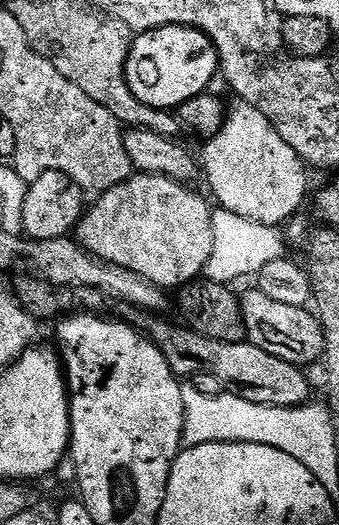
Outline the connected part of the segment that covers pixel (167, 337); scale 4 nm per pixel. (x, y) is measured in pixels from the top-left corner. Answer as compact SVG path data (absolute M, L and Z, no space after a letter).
M132 309L127 313L127 322L152 340L152 344L166 357L170 369L178 377L218 377L218 381L222 381L246 401L267 407L302 407L313 398L312 387L304 376L307 374L301 368L290 361L282 361L282 357L274 357L274 353L266 353L266 349L258 349L258 345L247 341L214 341L202 333L193 331L187 325L181 325L179 322L167 323L164 317L156 313L139 309Z

